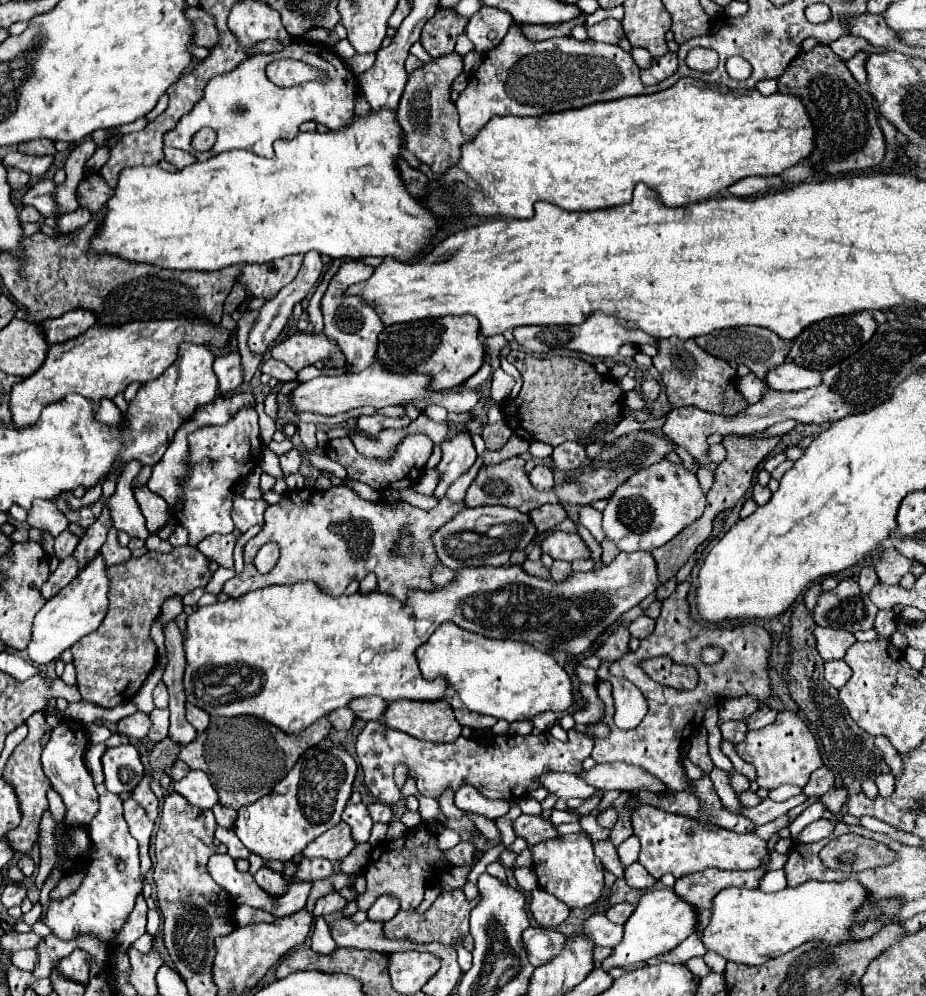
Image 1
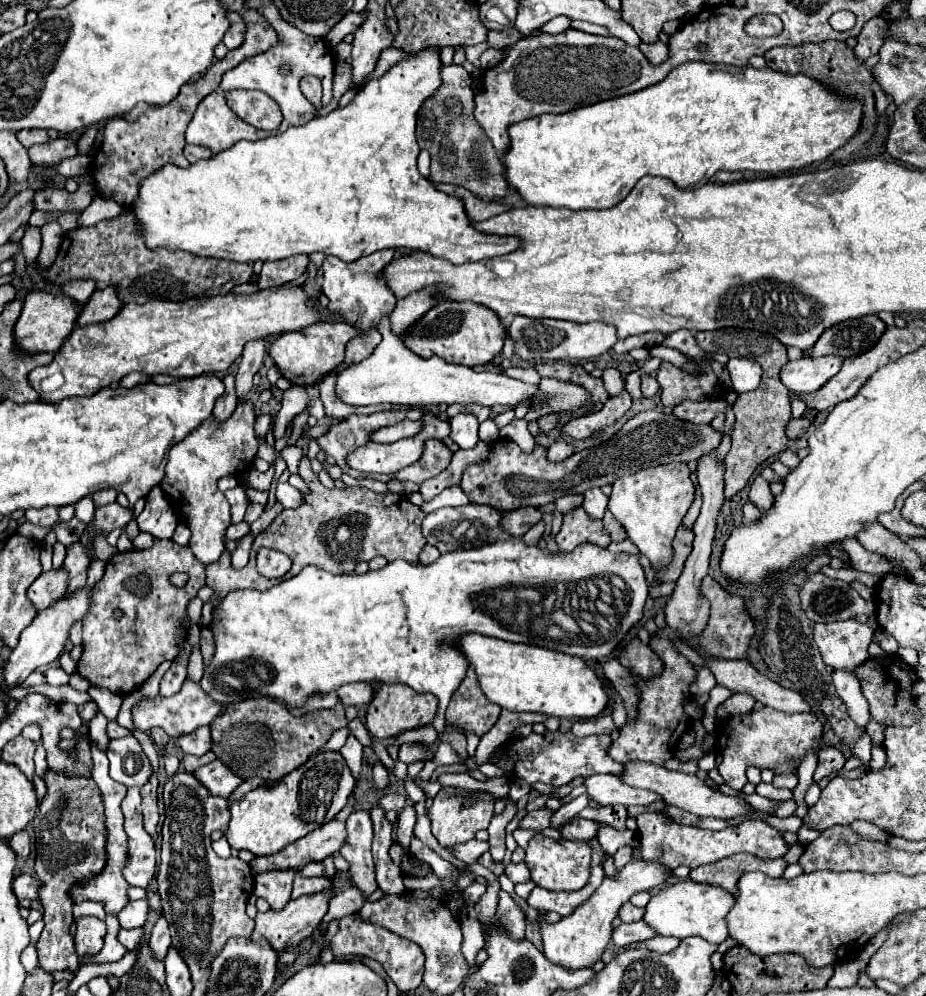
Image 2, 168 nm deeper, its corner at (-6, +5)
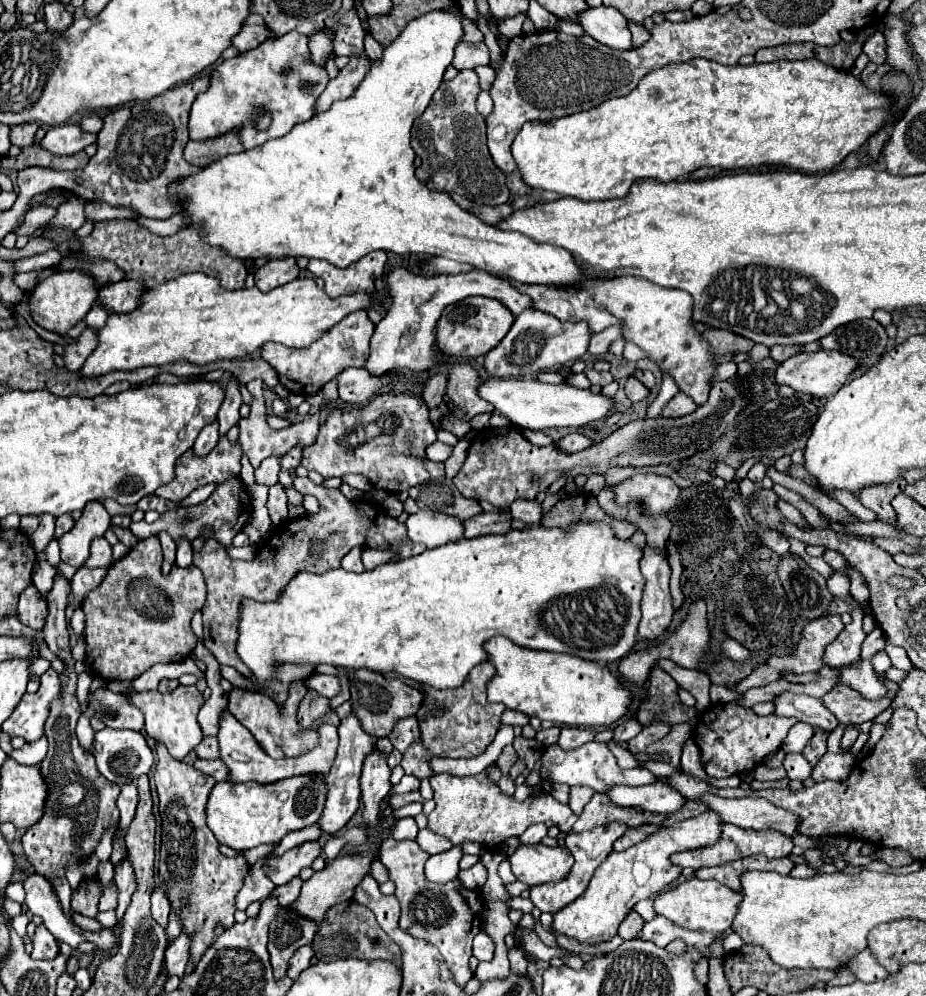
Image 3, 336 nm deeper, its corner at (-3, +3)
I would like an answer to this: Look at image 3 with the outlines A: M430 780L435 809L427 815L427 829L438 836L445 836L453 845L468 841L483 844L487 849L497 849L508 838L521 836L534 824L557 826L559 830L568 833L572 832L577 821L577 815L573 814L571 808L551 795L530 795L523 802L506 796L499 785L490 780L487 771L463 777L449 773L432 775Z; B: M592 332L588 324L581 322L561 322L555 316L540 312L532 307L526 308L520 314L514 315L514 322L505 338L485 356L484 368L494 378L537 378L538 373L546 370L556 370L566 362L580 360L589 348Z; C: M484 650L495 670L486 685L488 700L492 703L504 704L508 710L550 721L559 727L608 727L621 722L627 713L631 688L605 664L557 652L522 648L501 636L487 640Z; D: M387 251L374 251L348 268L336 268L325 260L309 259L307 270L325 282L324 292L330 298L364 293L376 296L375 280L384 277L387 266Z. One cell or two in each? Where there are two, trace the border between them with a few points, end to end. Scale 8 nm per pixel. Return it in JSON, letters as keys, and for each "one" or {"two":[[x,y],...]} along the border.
{"A":"one","B":"one","C":"one","D":"one"}

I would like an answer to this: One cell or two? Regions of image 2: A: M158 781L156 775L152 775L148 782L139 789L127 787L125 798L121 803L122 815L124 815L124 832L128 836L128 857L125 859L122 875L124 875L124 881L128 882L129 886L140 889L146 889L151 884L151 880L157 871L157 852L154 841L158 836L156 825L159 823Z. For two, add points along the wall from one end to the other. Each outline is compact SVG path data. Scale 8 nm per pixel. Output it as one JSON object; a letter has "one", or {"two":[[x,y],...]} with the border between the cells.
{"A":{"two":[[139,789],[143,829],[153,841]]}}

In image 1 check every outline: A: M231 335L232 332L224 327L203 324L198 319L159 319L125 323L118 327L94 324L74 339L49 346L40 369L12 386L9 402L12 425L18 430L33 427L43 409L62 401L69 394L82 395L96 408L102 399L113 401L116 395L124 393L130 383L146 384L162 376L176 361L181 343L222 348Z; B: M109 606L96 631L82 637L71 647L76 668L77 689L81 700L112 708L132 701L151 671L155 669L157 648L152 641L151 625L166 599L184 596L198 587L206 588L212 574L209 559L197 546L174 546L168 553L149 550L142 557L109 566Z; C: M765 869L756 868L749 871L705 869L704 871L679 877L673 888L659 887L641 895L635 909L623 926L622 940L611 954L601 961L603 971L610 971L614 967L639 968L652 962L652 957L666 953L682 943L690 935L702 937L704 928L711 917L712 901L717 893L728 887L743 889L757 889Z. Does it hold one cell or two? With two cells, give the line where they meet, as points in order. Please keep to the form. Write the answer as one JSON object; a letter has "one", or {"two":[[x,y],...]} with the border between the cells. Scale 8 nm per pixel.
{"A":"one","B":"one","C":{"two":[[672,888],[695,912],[695,933]]}}

